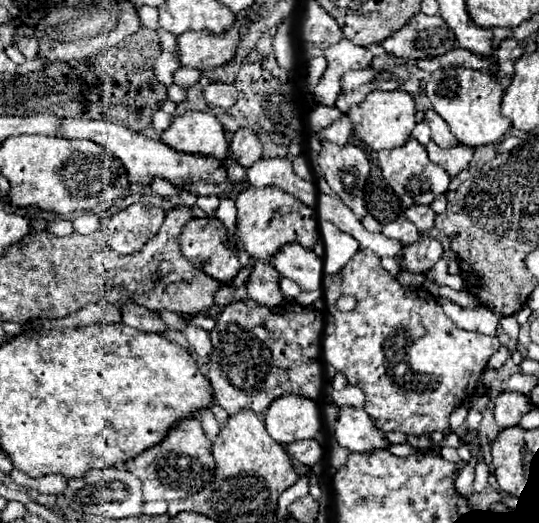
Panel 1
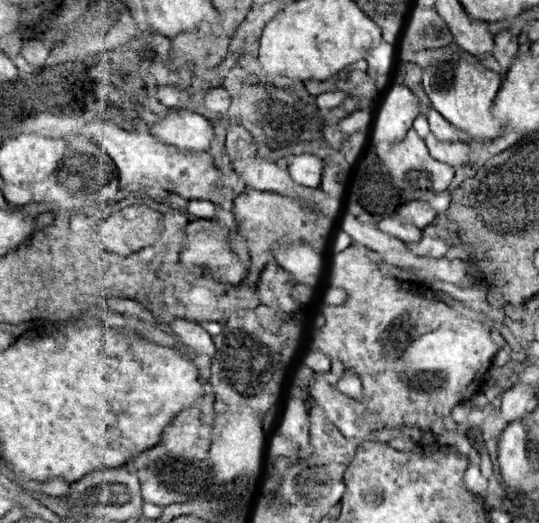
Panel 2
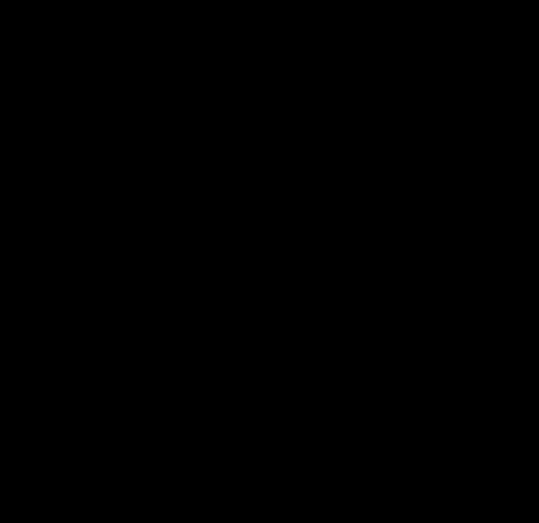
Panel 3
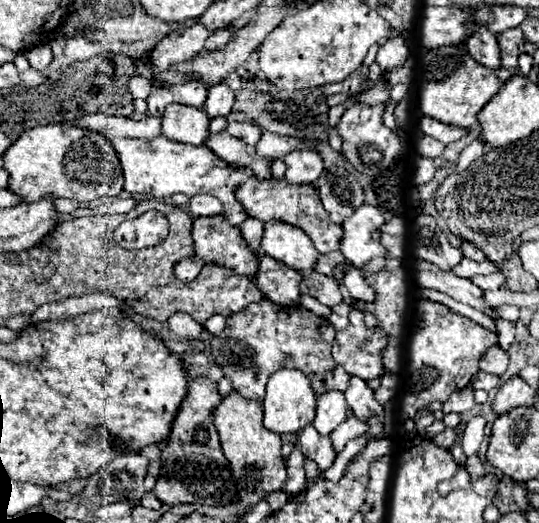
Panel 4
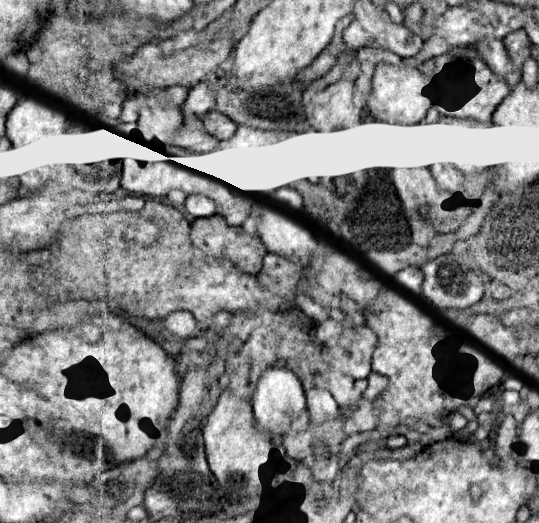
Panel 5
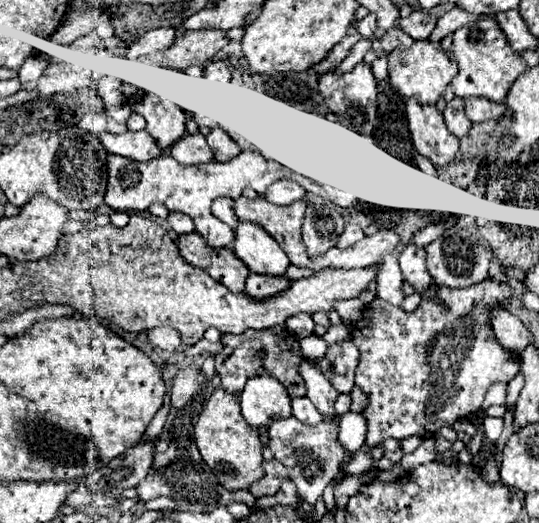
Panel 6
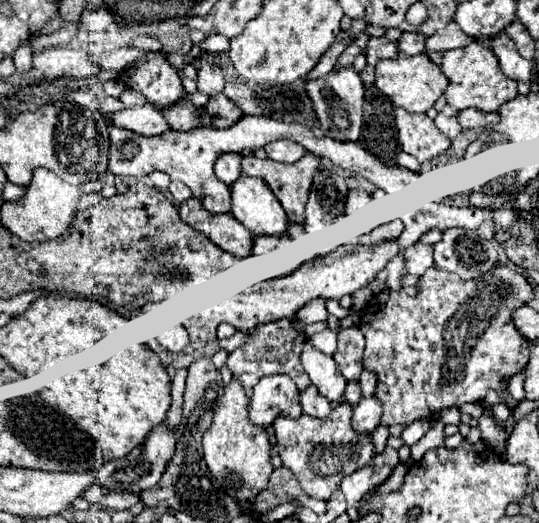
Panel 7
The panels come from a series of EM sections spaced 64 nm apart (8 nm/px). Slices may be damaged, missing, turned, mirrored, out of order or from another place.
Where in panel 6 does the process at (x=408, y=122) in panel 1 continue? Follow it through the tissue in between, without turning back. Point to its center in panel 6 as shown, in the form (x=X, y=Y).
(x=422, y=72)

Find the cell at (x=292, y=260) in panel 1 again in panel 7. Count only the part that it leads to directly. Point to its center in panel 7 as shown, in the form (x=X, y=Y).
(x=253, y=205)

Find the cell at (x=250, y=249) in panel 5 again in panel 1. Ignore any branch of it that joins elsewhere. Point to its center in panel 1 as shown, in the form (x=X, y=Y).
(x=204, y=241)

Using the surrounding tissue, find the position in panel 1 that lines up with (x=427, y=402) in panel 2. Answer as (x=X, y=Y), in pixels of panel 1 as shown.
(x=423, y=405)

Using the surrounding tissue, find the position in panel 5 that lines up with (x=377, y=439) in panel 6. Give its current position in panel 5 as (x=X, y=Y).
(x=393, y=419)

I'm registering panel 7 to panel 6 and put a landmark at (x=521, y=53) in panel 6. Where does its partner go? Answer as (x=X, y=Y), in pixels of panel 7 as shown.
(x=509, y=75)

